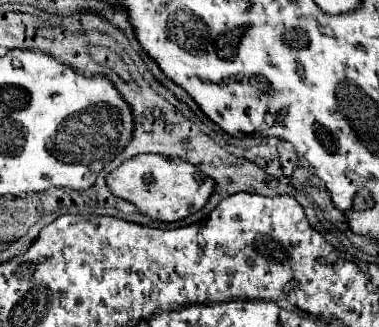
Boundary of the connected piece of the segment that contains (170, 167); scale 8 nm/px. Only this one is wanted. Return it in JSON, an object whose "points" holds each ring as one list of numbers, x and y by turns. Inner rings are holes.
{"points":[[139,154,131,158,109,172,105,182,117,198,131,202,141,214,161,222,175,222,201,210,213,192,213,180,203,176,199,168,181,158,161,154]]}

